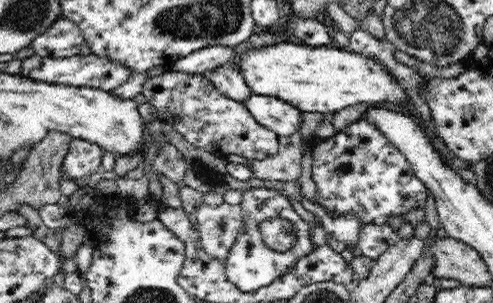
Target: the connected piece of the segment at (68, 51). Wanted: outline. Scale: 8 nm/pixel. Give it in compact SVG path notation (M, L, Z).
M59 16L56 23L33 39L30 46L41 57L61 58L79 54L84 45L85 40L77 24Z

